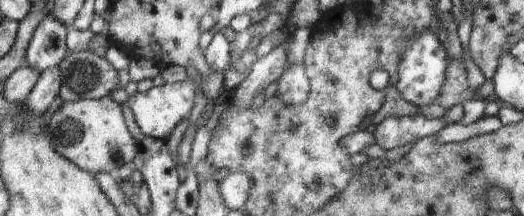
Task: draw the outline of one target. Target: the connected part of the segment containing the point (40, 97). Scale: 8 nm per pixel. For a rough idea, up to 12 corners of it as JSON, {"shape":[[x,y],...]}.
{"shape":[[58,67],[43,71],[24,101],[41,117],[59,96]]}

